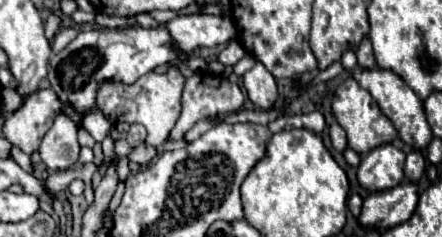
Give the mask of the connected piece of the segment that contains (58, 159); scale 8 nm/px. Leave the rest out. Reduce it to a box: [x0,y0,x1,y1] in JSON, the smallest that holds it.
[39,114,79,170]

